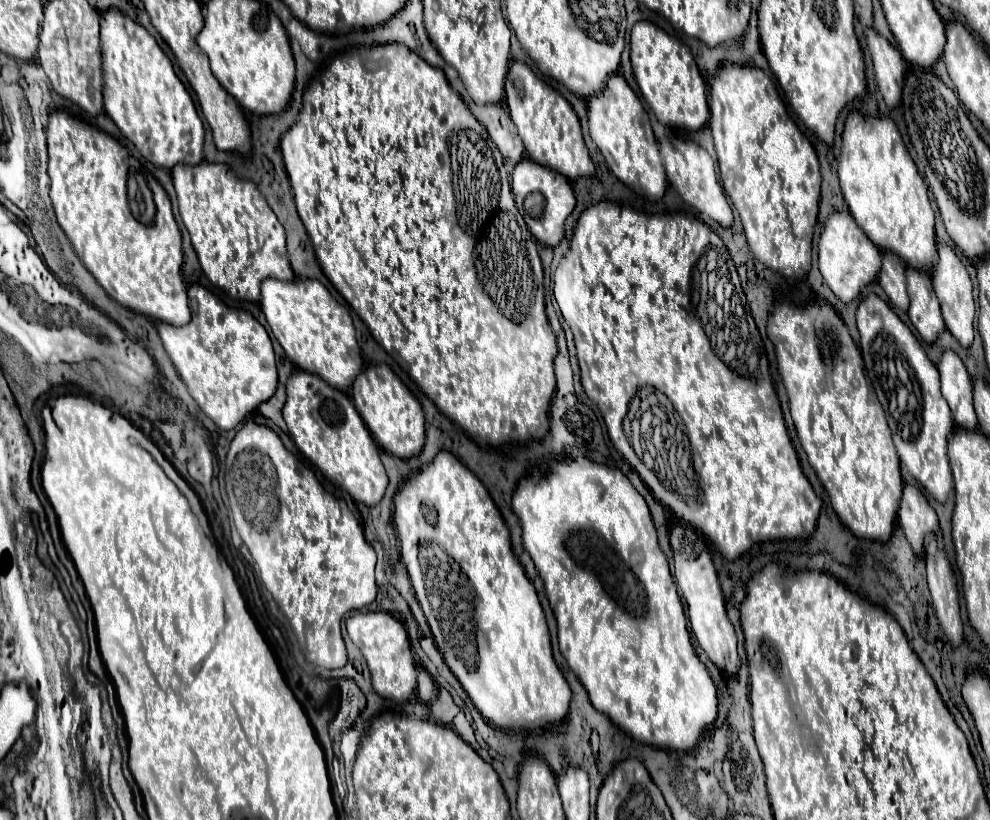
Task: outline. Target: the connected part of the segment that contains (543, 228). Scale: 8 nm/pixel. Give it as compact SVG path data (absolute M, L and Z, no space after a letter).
M524 160L524 162L516 164L510 184L512 184L512 194L516 200L516 206L518 206L520 214L524 216L526 226L532 232L532 236L540 244L554 248L564 238L564 222L576 206L576 198L574 198L574 192L568 184L568 180L562 174L548 170L546 166L540 166L532 160Z

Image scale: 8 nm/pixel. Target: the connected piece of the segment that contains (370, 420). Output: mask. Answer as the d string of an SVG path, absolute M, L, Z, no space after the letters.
M382 368L382 370L378 370L378 374L380 374L378 378L376 378L376 376L368 376L368 374L360 374L360 376L354 380L354 384L352 384L352 402L354 402L354 406L356 406L356 410L360 412L364 424L368 426L368 430L372 432L374 440L378 442L378 446L380 446L382 450L386 450L388 454L392 454L392 456L396 456L396 458L402 458L402 460L412 458L412 456L416 456L416 454L422 450L422 446L424 446L424 412L422 412L422 406L420 406L420 402L408 392L408 388L394 376L392 370L388 372L388 368Z

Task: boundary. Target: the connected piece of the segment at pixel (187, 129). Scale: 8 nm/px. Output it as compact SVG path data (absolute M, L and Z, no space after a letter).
M112 10L112 20L100 20L102 42L102 70L104 70L104 110L120 128L120 132L138 148L138 152L158 168L170 170L176 164L200 164L204 126L198 118L194 102L180 78L174 74L172 62L156 44L156 40L136 22L132 22L132 36L126 36L126 16Z

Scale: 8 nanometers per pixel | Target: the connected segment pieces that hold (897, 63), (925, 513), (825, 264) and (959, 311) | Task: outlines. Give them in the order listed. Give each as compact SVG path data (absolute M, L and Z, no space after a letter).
M876 30L866 32L868 48L874 62L876 84L888 108L900 106L900 94L904 84L904 58L898 48L894 48L886 38L882 38Z
M904 486L898 524L906 534L916 556L924 556L924 538L938 534L938 518L924 494L916 486Z
M834 212L826 220L826 226L818 240L818 266L824 282L838 300L852 302L860 294L860 290L876 278L876 274L880 272L880 264L880 250L876 250L876 246L872 246L872 242L868 242L868 238L860 234L860 228L856 226L856 222L852 222L848 212Z
M938 244L938 264L932 270L934 292L942 306L942 316L950 334L960 342L962 348L968 348L974 338L974 296L972 296L972 282L962 264L962 260L954 254L954 250L946 244Z

